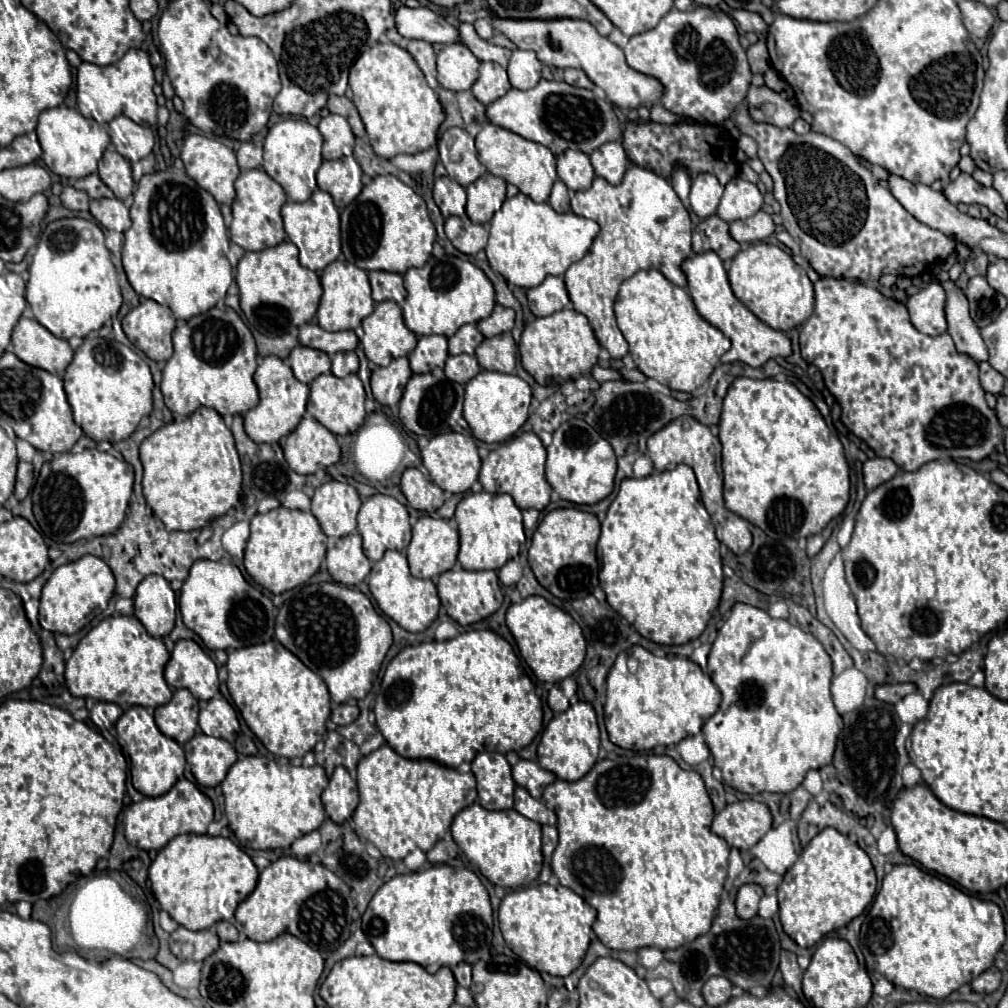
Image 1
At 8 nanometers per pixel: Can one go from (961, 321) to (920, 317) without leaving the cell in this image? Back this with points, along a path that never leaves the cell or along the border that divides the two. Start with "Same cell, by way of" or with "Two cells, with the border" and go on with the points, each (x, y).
Two cells, with the border (937, 282), (945, 290), (946, 303), (944, 310), (946, 313), (948, 332)

